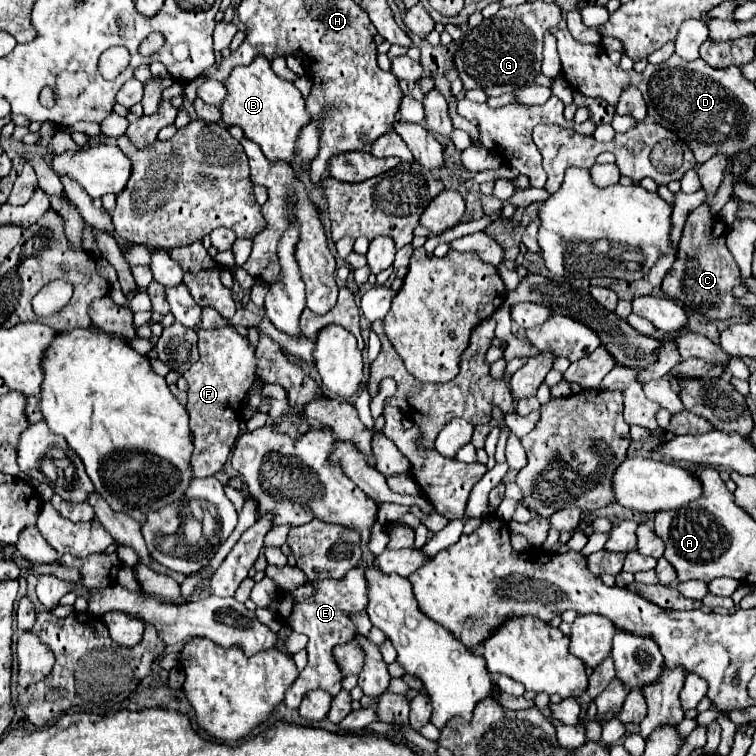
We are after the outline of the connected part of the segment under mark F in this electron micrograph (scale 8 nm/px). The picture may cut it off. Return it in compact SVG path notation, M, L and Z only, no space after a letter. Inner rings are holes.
M234 326L198 330L198 338L200 360L184 372L184 378L188 382L186 410L190 416L190 430L194 432L194 454L190 458L190 466L196 478L206 478L214 476L224 466L234 448L240 424L238 410L254 382L256 356L254 344L240 336Z

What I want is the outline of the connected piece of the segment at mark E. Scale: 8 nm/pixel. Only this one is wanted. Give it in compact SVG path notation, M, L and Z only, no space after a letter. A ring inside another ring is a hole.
M358 564L342 580L314 580L314 582L306 582L306 584L282 594L280 606L278 606L280 618L294 632L308 636L308 646L306 646L308 664L298 674L298 678L294 680L290 690L286 692L284 702L288 708L298 708L302 696L310 690L322 688L322 690L330 692L332 696L342 690L344 674L342 674L338 662L334 660L332 648L338 644L346 644L356 636L356 626L350 620L350 616L356 612L364 612L368 606L368 584L366 584L364 572L366 572L366 566Z

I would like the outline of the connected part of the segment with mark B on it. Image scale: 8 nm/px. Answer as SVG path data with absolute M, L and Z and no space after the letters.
M258 54L248 66L234 66L230 76L224 80L226 98L220 104L220 114L226 126L240 126L252 142L256 142L268 160L286 160L294 158L294 140L310 118L306 112L306 100L300 90L276 76L270 68L270 62Z

